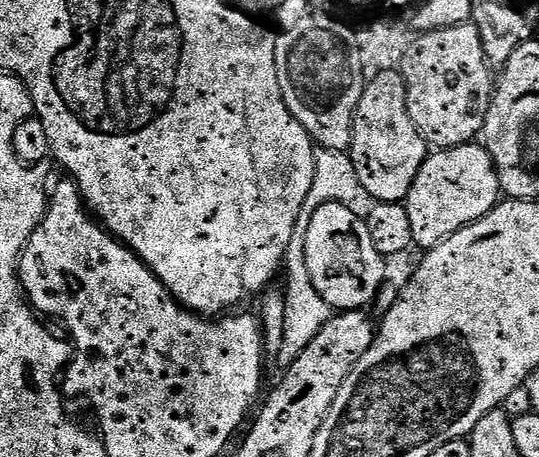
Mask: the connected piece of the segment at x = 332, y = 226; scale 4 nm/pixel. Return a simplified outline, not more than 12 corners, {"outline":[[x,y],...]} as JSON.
{"outline":[[320,204],[301,255],[331,309],[363,310],[385,257],[366,219]]}

